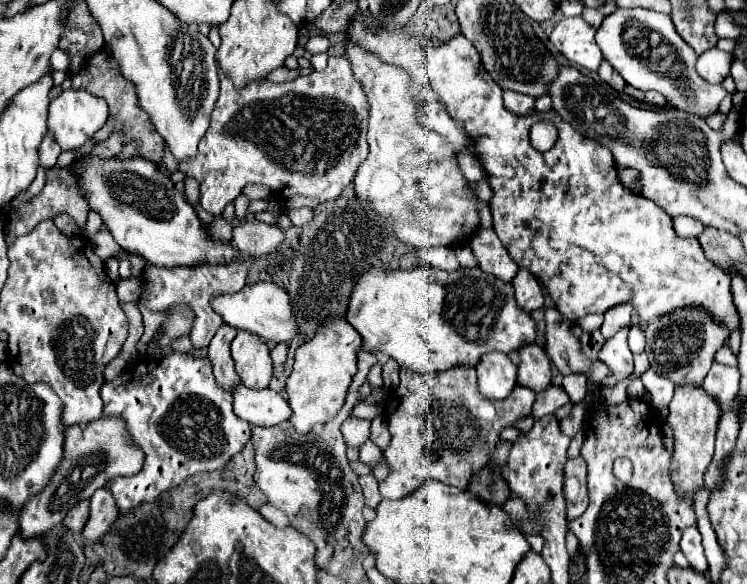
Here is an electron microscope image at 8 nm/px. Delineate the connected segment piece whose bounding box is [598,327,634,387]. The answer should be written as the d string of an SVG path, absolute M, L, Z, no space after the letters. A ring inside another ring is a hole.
M622 327L614 337L604 343L598 353L598 359L604 361L612 371L612 377L602 383L604 387L614 387L618 381L626 379L634 369L632 351L628 349L628 331L630 327Z

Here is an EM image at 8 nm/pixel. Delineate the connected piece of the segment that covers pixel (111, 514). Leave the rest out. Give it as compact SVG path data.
M100 487L90 497L90 519L84 527L82 541L100 539L116 517L118 517L118 507L116 507L116 499L114 499L112 491L108 491L108 487Z

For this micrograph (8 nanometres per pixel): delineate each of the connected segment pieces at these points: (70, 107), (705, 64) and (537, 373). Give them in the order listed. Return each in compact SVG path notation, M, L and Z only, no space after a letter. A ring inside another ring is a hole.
M68 89L68 91L62 91L62 95L50 103L48 129L56 137L58 145L64 151L68 151L68 149L78 149L88 139L92 139L92 135L102 129L102 125L106 123L108 117L110 117L110 111L108 111L108 103L104 103L104 99L100 99L88 91L82 91L82 89Z
M718 47L704 51L696 61L696 71L708 83L722 83L730 73L730 53L720 51Z
M528 343L518 351L518 383L540 393L552 383L550 359L546 357L544 347L536 343Z

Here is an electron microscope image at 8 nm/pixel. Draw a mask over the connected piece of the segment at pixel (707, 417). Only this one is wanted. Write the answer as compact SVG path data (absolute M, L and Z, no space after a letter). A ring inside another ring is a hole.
M676 387L674 399L670 401L668 425L674 431L676 445L672 455L672 481L680 495L694 495L696 489L704 487L704 471L714 455L716 425L720 423L720 405L704 391L704 387Z

